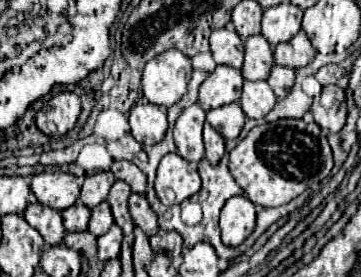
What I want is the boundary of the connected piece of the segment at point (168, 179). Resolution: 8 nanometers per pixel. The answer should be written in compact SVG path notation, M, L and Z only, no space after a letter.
M167 153L161 159L155 177L155 193L163 205L179 205L181 201L195 195L199 189L201 179L197 169L181 155Z

